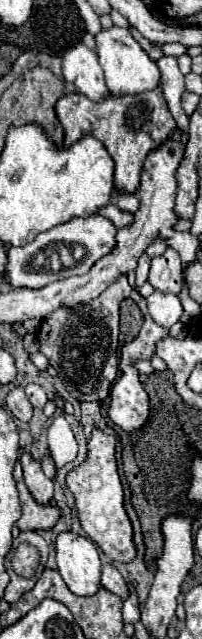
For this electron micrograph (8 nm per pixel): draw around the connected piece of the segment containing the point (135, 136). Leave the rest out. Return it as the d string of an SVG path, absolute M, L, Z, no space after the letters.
M161 82L155 90L133 94L133 96L113 96L109 94L101 102L89 100L85 94L65 94L57 100L57 118L65 128L65 146L71 146L81 136L95 136L103 142L115 160L115 184L117 190L135 192L139 188L139 176L145 156L155 150L175 128L175 120L163 98Z

